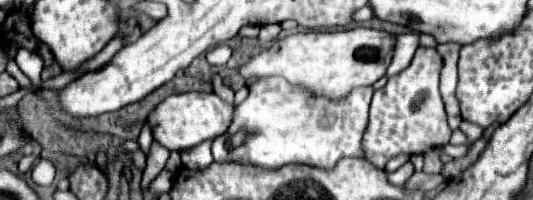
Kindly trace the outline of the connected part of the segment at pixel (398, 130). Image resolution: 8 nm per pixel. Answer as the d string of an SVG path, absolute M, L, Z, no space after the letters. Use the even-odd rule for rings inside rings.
M418 48L416 56L412 60L412 64L400 72L398 76L388 78L386 86L374 92L370 104L370 122L364 134L364 144L362 148L366 150L366 160L370 160L374 166L384 168L386 162L398 154L420 154L424 152L428 146L444 146L450 142L452 130L446 122L446 112L444 112L444 104L438 92L438 76L440 76L440 68L442 68L442 58L436 52L436 48Z

